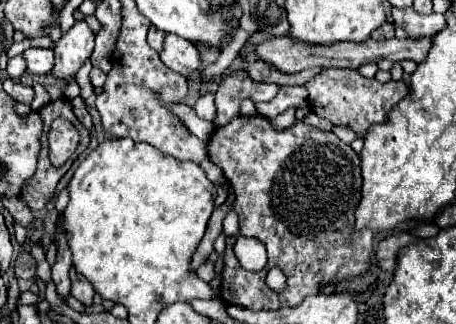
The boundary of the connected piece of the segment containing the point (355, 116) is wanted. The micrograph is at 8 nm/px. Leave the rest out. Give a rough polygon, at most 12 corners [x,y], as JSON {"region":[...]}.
{"region":[[323,69],[305,87],[335,127],[365,137],[409,93],[357,69]]}

